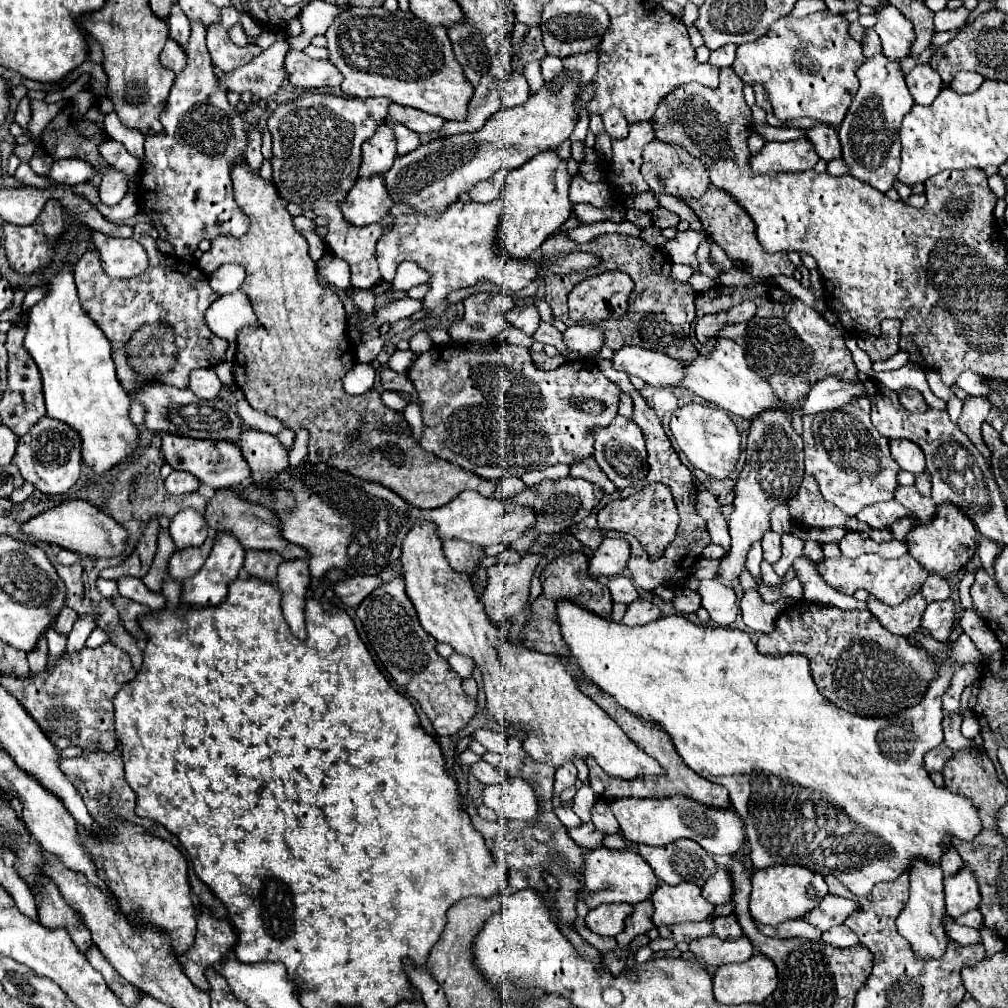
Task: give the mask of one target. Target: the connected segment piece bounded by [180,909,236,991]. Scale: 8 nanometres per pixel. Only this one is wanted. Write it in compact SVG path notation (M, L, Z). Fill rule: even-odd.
M208 909L198 915L198 933L190 951L180 957L182 969L188 979L202 991L210 991L206 969L226 961L234 953L236 933L224 919L214 919Z

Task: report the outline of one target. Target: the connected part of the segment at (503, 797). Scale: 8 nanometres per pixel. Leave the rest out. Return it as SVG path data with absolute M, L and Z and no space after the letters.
M508 777L500 785L488 785L482 791L482 803L506 819L530 821L536 817L536 795L524 779Z

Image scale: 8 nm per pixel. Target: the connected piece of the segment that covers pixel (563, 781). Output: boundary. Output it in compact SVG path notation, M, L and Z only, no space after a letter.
M566 763L562 765L558 771L556 771L556 781L554 781L554 795L560 797L560 793L568 787L574 787L576 785L576 767L572 763Z

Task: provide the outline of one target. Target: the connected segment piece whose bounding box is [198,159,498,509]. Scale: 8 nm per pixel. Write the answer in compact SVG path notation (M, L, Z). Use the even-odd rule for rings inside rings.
M238 159L232 165L232 183L234 183L234 199L242 213L246 213L250 221L248 233L242 237L216 237L212 239L212 247L206 255L198 259L198 267L210 275L224 263L238 263L246 267L246 281L242 285L242 291L250 297L254 313L258 317L256 325L244 327L238 331L238 351L234 359L234 381L244 391L246 401L256 411L266 411L272 417L278 417L284 421L292 431L298 427L306 427L310 431L308 441L308 461L320 463L326 461L330 467L336 467L340 471L348 471L360 479L382 483L384 487L398 493L404 501L418 509L436 509L458 497L462 491L472 489L486 497L492 497L496 491L498 481L482 479L466 469L460 469L458 465L438 459L432 453L424 451L418 441L412 435L396 435L396 433L382 433L380 425L394 425L402 423L404 417L398 411L392 411L382 405L380 395L370 389L364 395L350 397L342 389L342 377L346 371L356 363L356 349L354 343L348 339L346 329L346 311L340 303L338 295L332 289L326 289L318 281L316 263L308 255L308 243L294 229L292 215L282 205L282 199L276 191L276 187L262 179L260 173L254 173L246 159ZM350 433L356 433L358 437L352 439Z

